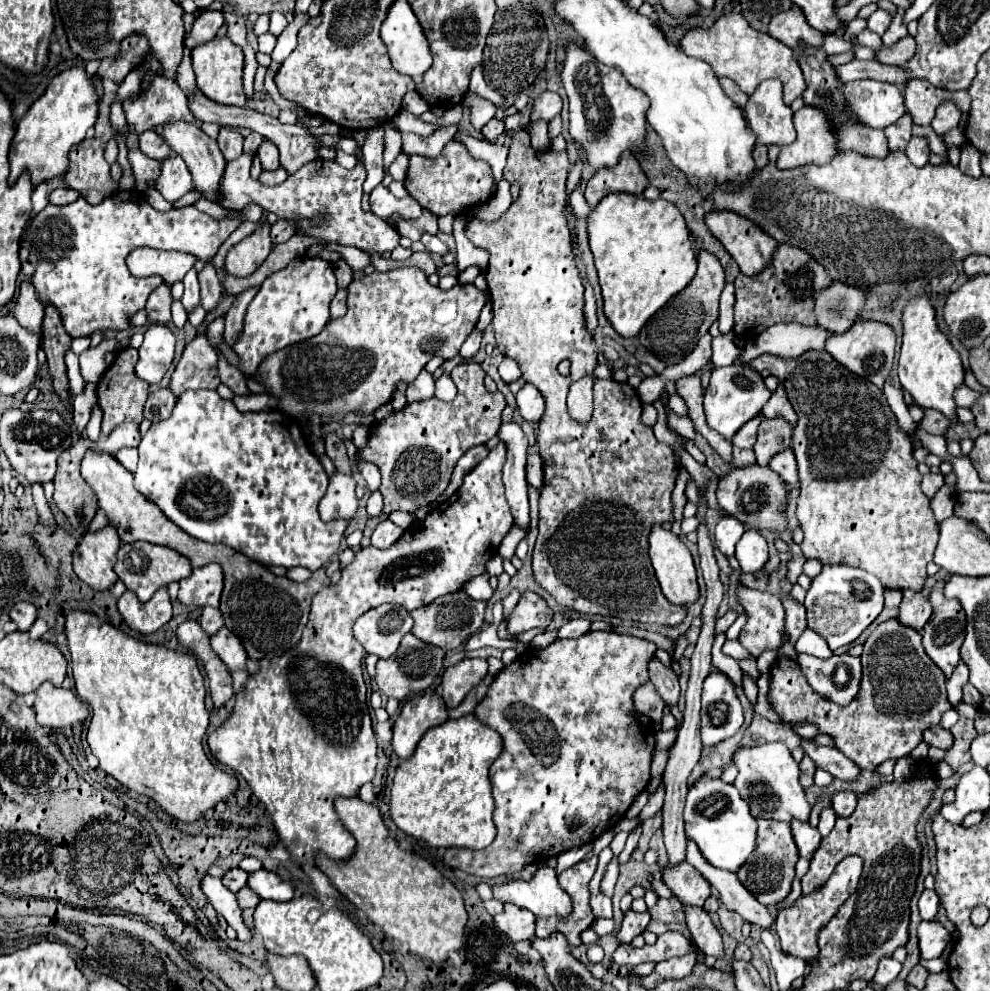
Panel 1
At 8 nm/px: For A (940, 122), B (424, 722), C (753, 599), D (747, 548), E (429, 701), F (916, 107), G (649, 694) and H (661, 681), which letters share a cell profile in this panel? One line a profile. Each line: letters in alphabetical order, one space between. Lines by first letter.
A
B E
C
D
F
G
H

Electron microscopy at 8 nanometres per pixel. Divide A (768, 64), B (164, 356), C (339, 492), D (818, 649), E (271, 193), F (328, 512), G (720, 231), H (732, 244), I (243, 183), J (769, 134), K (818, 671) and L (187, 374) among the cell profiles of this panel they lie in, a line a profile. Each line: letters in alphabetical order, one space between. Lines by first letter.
A
B
C F
D
E I
G H
J
K
L

